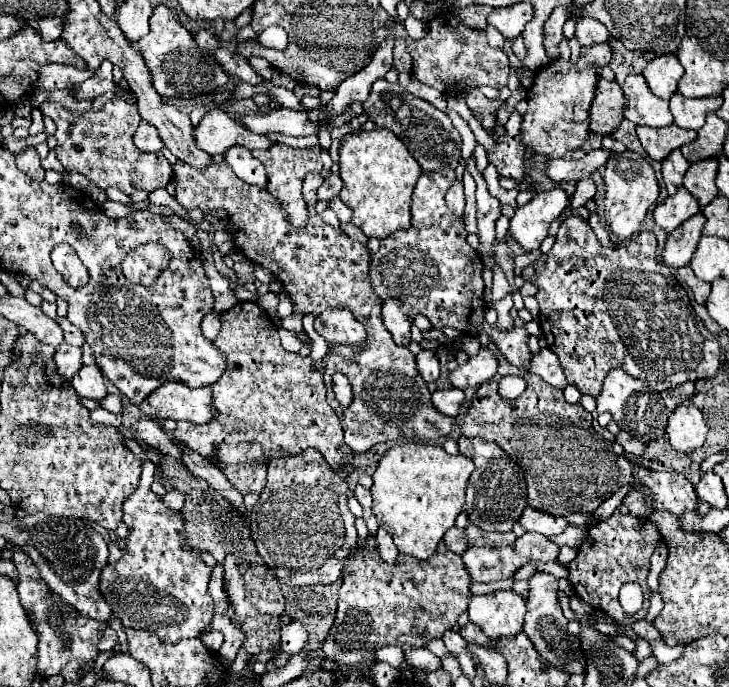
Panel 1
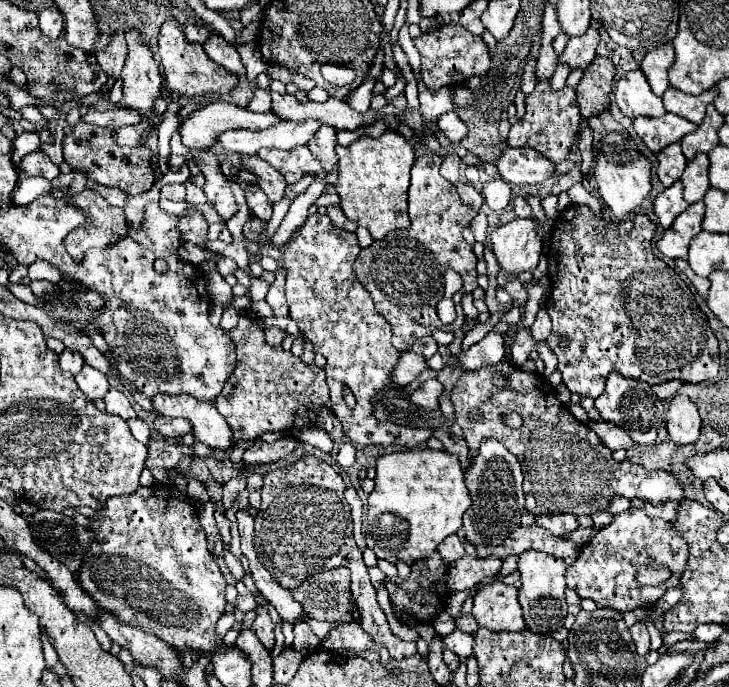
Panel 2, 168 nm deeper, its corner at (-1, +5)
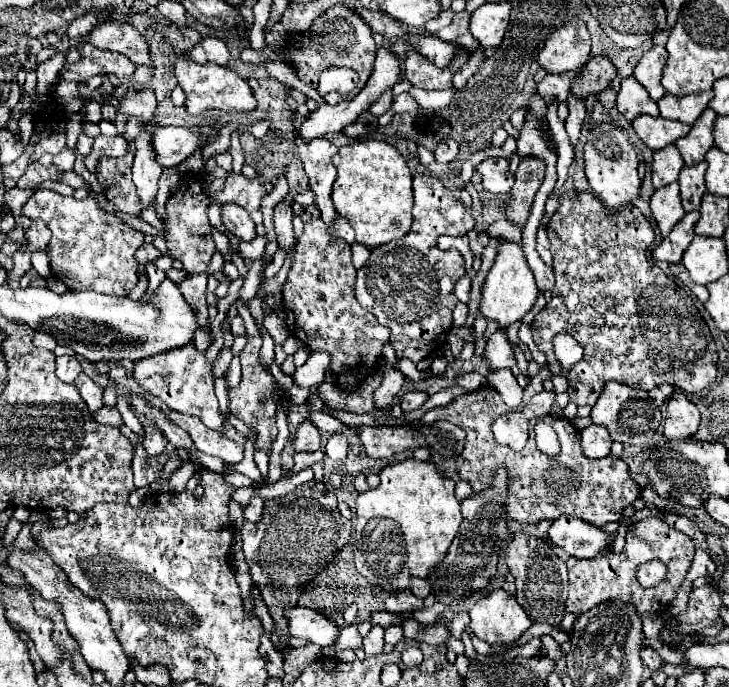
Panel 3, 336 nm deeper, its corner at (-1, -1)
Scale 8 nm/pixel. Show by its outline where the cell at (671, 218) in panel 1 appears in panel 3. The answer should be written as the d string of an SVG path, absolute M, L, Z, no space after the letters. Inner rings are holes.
M671 183L671 185L653 193L651 213L653 213L653 219L655 219L661 235L667 237L671 233L671 229L675 227L675 223L685 215L683 207L681 207L677 183Z

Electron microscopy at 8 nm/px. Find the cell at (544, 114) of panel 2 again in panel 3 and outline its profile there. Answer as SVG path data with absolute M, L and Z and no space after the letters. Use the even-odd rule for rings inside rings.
M535 157L521 159L515 183L511 187L511 201L507 205L507 219L521 231L527 223L533 197L539 185L543 183L543 177L545 177L545 163L541 159L535 159Z

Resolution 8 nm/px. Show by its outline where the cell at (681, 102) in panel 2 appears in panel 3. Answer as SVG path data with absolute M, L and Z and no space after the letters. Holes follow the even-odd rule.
M703 91L703 93L689 93L683 97L669 95L665 93L657 105L661 111L661 117L681 121L687 125L693 125L699 117L699 113L707 107L707 103L713 99L713 91Z

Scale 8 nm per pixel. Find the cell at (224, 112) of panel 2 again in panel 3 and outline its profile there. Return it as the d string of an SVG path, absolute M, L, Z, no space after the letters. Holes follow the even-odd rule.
M159 127L153 133L155 159L161 167L175 167L197 147L201 147L201 141L207 141L207 135L199 139L193 131L185 127Z

